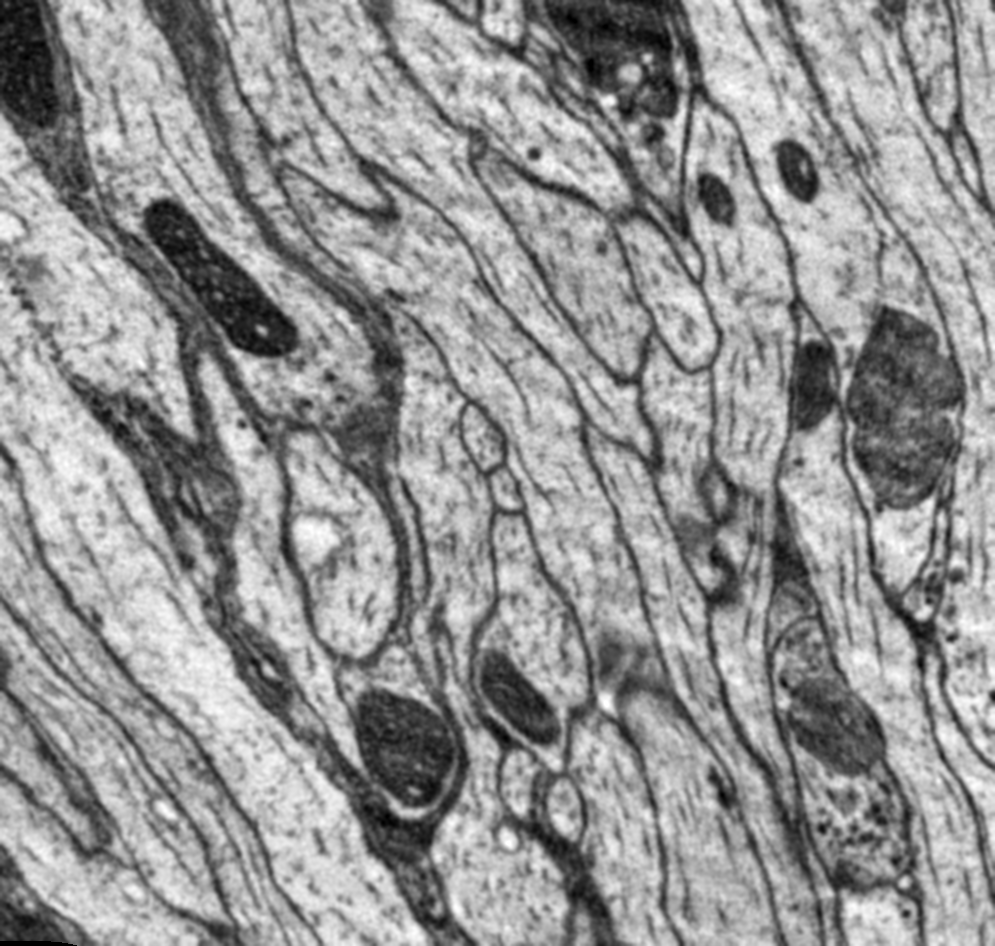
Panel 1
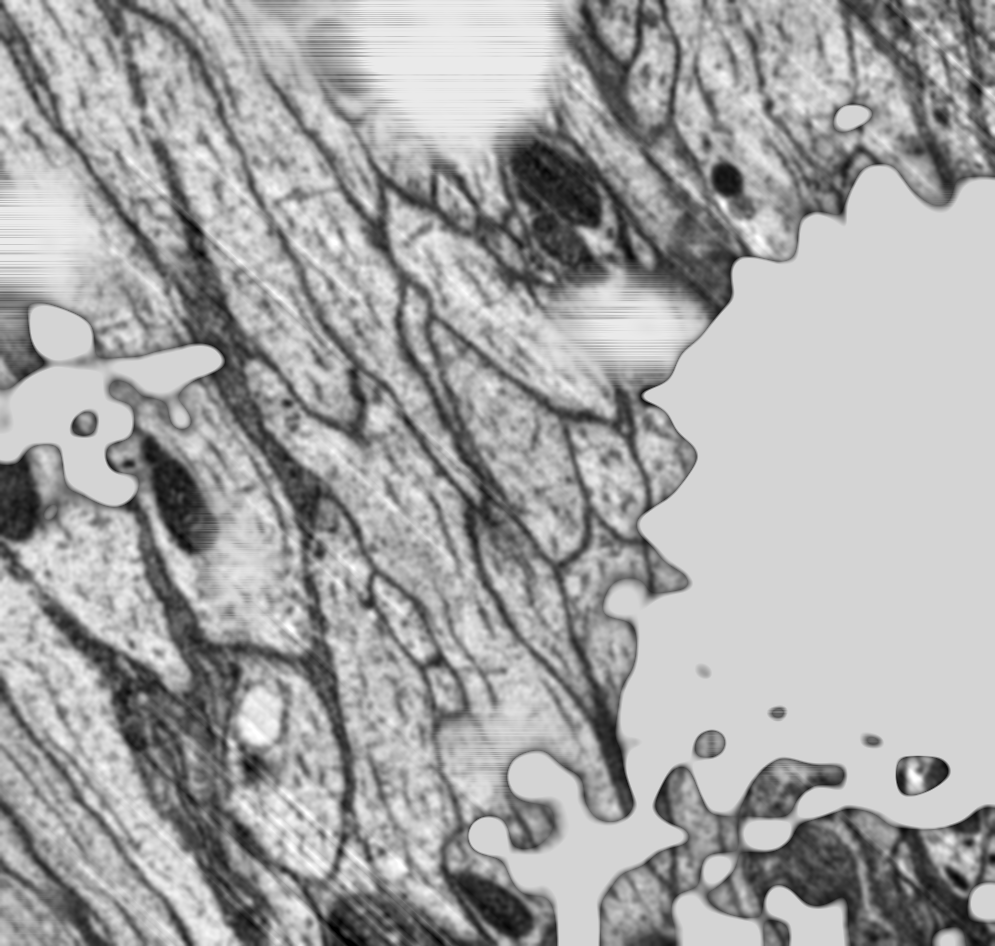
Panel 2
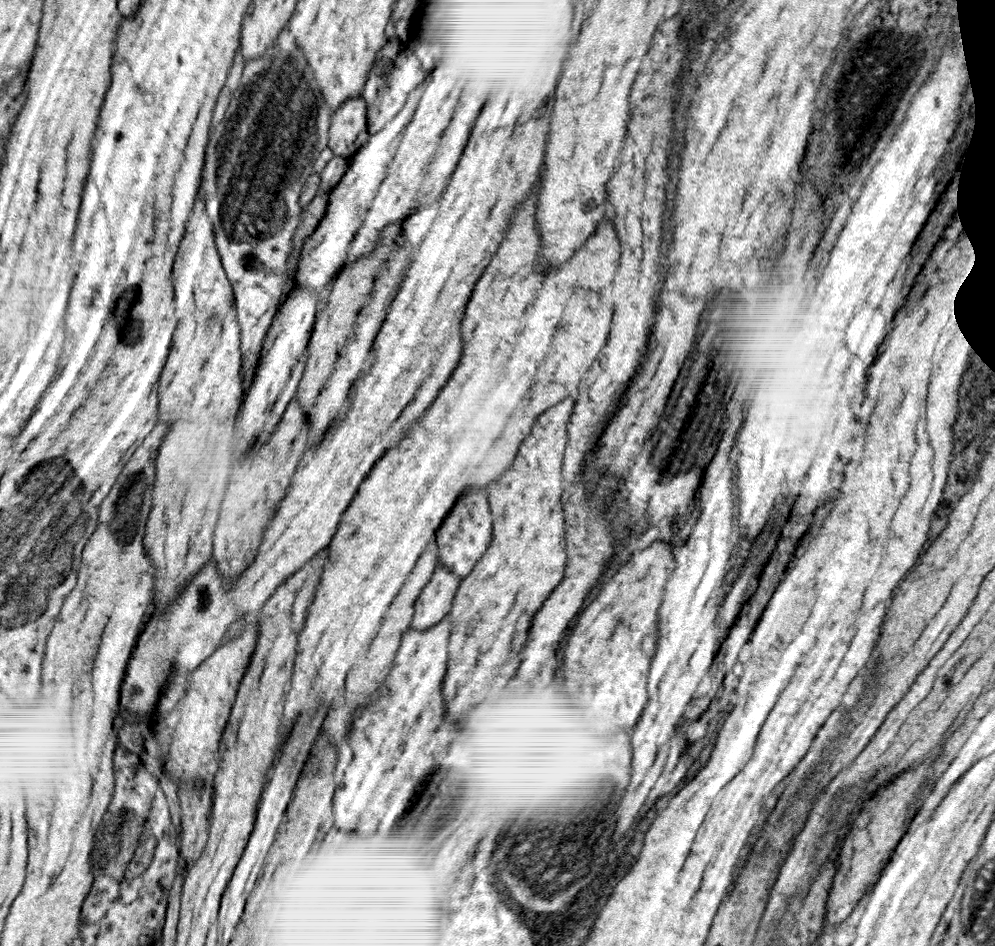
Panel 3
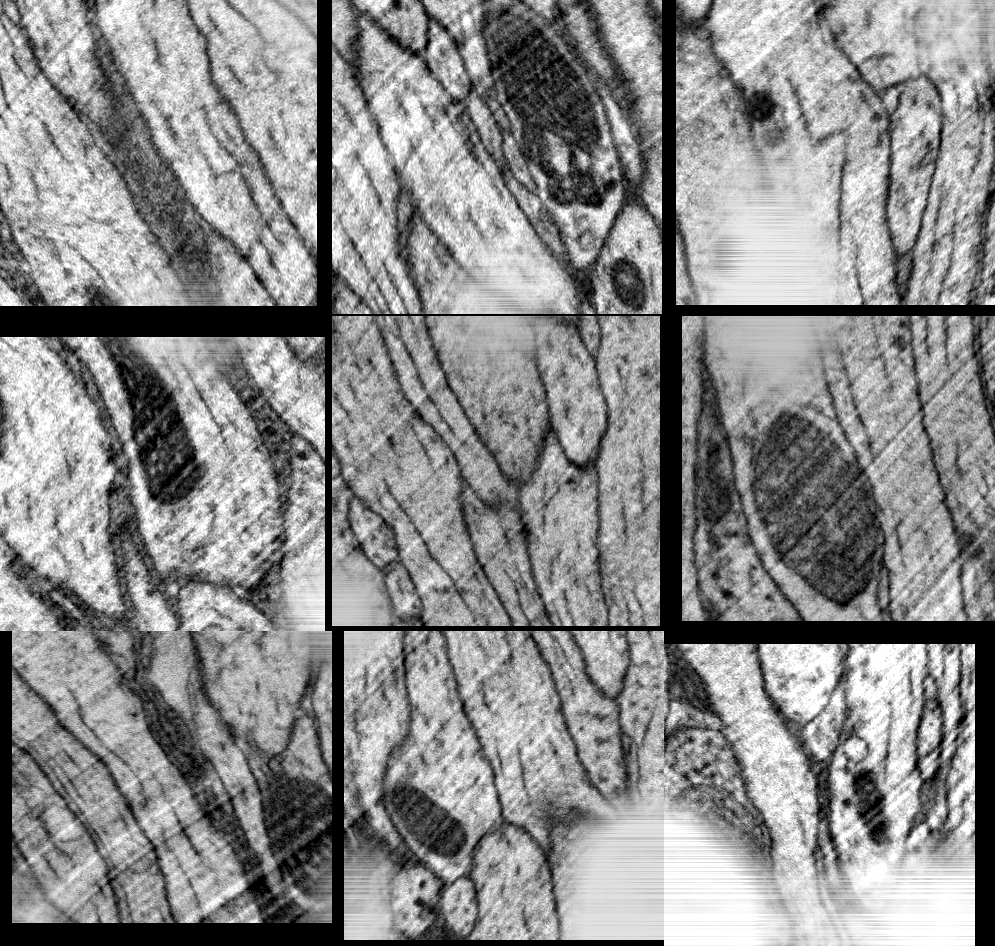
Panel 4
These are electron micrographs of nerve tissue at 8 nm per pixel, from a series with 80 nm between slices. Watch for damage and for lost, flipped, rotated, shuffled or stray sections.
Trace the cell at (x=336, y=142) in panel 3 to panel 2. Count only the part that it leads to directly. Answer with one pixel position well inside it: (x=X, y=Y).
(x=450, y=198)

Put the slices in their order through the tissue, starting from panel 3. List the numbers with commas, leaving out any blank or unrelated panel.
3, 1, 4, 2

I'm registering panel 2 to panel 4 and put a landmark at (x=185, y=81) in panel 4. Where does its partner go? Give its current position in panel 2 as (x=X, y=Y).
(x=228, y=190)

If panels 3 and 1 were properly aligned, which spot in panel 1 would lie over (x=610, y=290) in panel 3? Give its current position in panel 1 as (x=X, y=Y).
(x=296, y=208)

